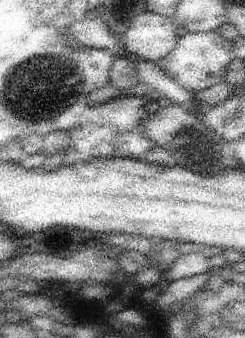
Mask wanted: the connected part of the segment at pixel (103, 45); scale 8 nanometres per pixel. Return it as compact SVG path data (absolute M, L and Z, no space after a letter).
M100 16L95 19L84 17L79 21L74 20L67 28L67 36L69 41L80 41L82 47L108 49L115 58L127 55L122 42L118 42L118 38Z

